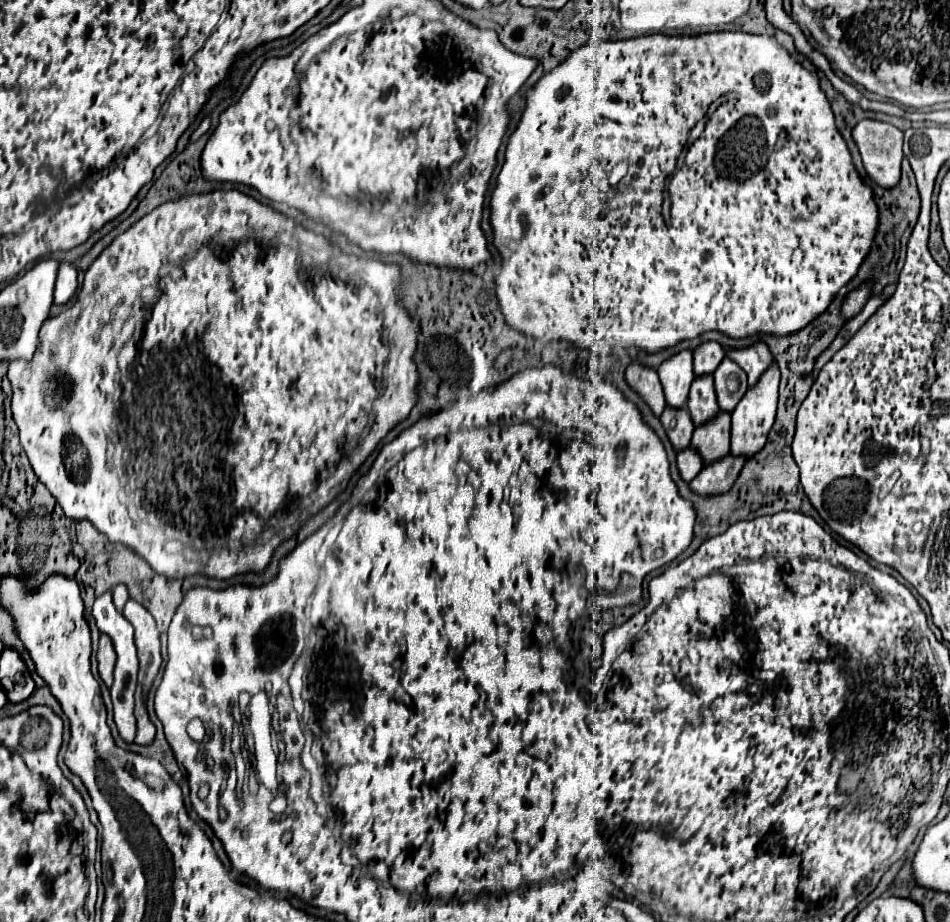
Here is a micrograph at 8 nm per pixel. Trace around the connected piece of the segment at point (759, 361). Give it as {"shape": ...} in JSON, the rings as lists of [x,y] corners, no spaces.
{"shape":[[[755,343],[747,349],[739,349],[739,351],[727,351],[727,357],[733,359],[749,377],[749,387],[753,387],[759,377],[763,375],[763,371],[769,369],[769,365],[773,363],[773,357],[769,353],[769,349],[765,347],[765,343]]]}

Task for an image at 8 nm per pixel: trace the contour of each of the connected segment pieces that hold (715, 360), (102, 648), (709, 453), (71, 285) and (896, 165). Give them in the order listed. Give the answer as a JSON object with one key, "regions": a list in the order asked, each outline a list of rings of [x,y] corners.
{"regions":[[[[709,341],[709,343],[699,345],[699,347],[693,351],[695,375],[701,377],[701,375],[711,375],[711,373],[715,373],[715,369],[717,369],[719,363],[723,361],[723,357],[725,357],[725,351],[723,351],[715,341]]],[[[101,635],[97,649],[97,671],[107,687],[113,681],[113,665],[115,665],[115,651],[111,649],[111,639],[107,635]]],[[[723,411],[713,421],[695,429],[691,439],[691,449],[695,449],[701,455],[703,465],[711,465],[713,461],[727,457],[729,429],[731,429],[731,415]]],[[[59,263],[57,269],[57,281],[55,281],[55,293],[53,303],[63,305],[71,299],[71,295],[77,289],[77,269],[73,263]]],[[[863,119],[853,129],[867,175],[881,187],[891,189],[901,177],[903,131],[891,123]]]]}

